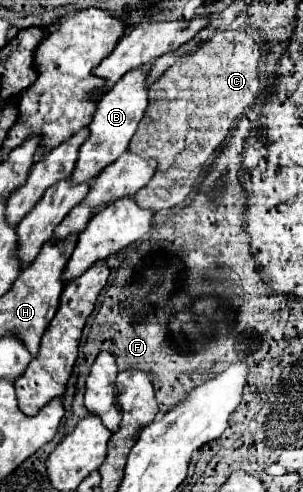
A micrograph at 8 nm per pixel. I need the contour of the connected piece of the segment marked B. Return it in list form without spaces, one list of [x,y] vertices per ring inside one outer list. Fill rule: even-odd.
[[[152,64],[128,72],[120,82],[114,84],[114,88],[110,92],[102,94],[102,98],[100,98],[100,102],[96,106],[96,112],[92,114],[92,124],[88,126],[90,136],[80,148],[80,156],[78,156],[74,174],[72,174],[72,184],[82,184],[86,180],[90,182],[106,166],[116,162],[128,150],[128,142],[134,136],[134,132],[138,128],[138,122],[142,120],[144,110],[148,106],[146,74],[148,74],[150,68],[152,68]]]

